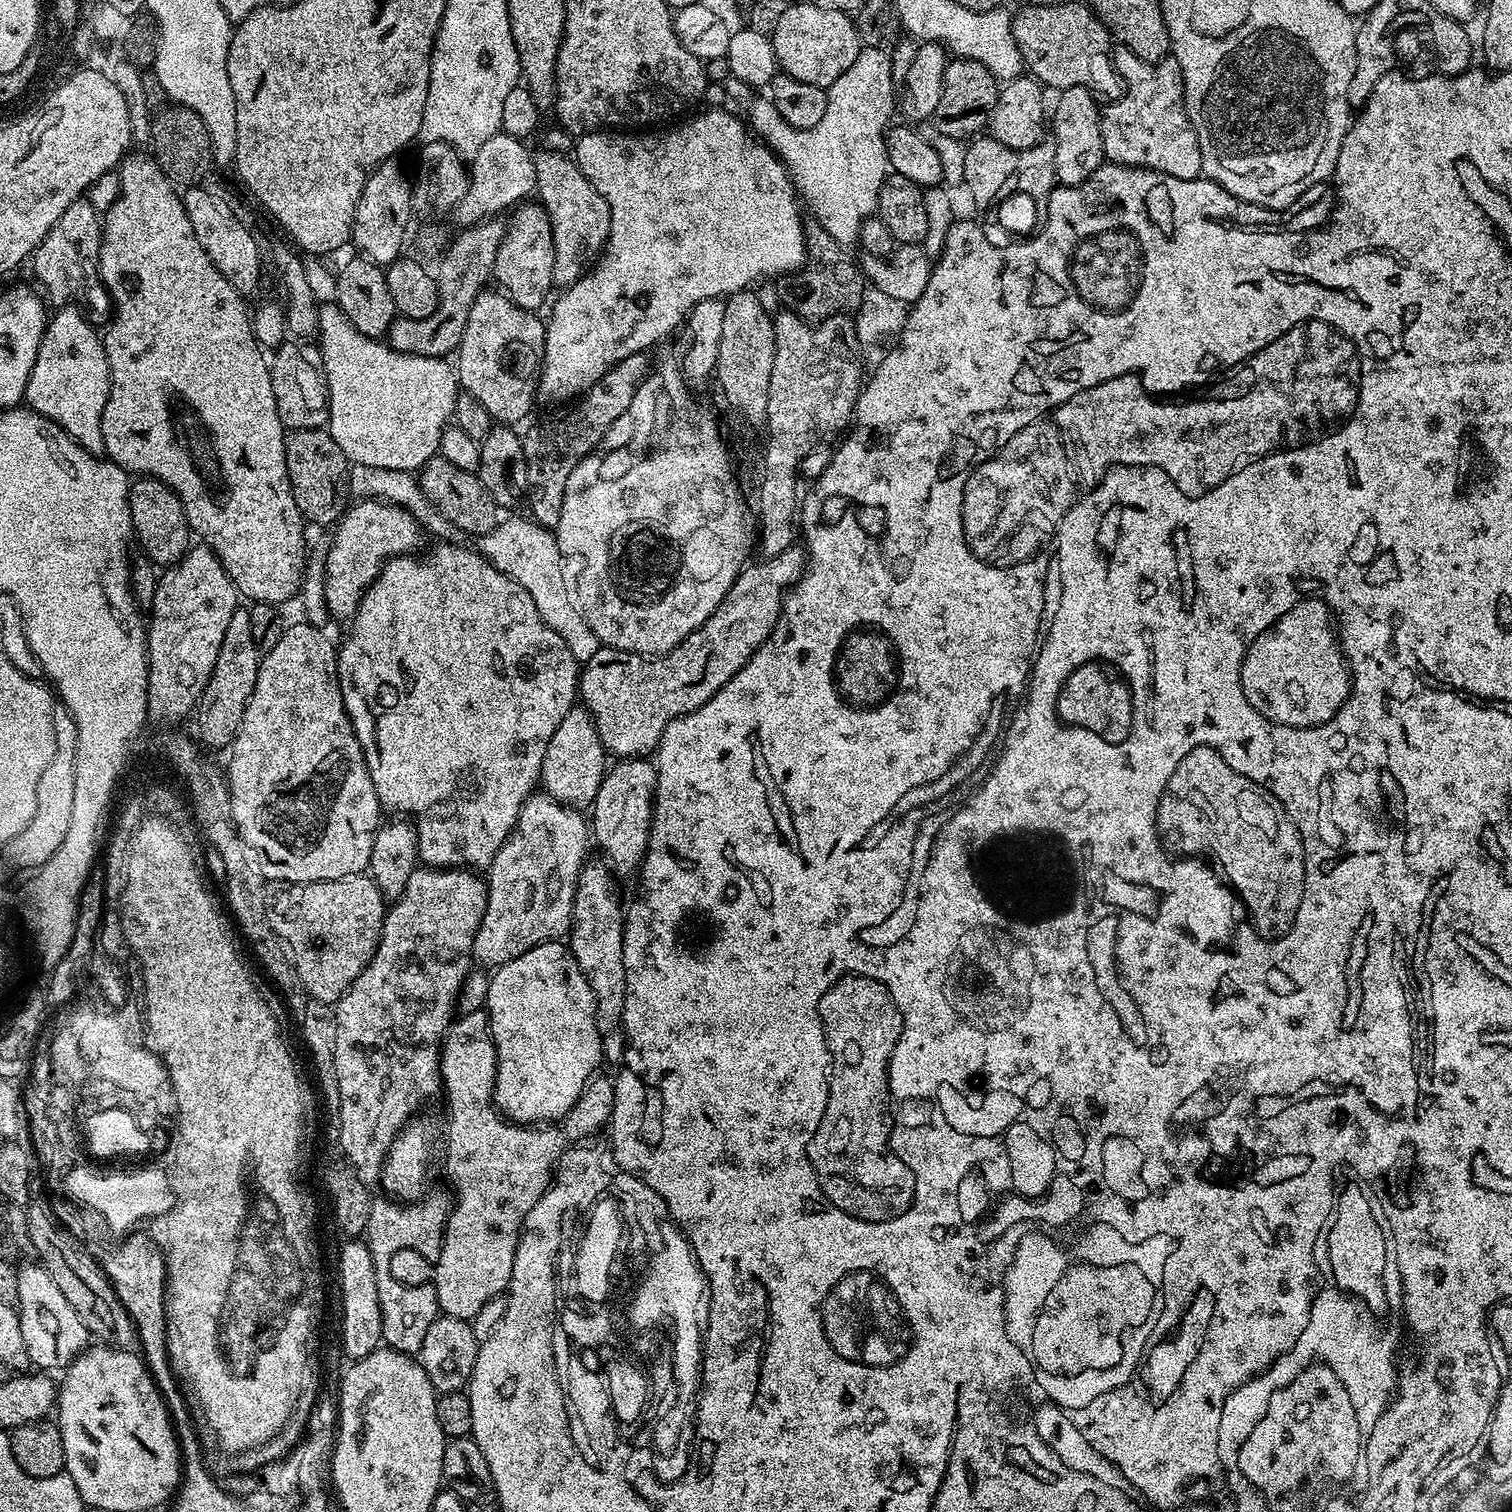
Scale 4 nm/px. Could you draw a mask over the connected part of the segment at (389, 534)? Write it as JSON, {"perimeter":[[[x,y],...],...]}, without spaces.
{"perimeter":[[[360,498],[340,517],[334,531],[332,546],[326,551],[324,559],[324,593],[329,617],[333,621],[347,621],[355,616],[360,599],[384,569],[384,563],[393,556],[415,553],[421,547],[422,525],[396,504],[375,498]]]}

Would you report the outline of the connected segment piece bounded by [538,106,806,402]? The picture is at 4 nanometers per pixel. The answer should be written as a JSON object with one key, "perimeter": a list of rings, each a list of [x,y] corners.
{"perimeter":[[[712,106],[707,110],[709,112],[697,111],[695,113],[697,116],[693,120],[685,119],[680,122],[685,122],[685,124],[677,123],[675,126],[665,127],[663,131],[652,130],[647,134],[625,134],[620,130],[597,130],[585,132],[575,141],[576,164],[590,182],[590,186],[594,186],[594,190],[598,190],[598,194],[606,198],[610,206],[610,230],[608,243],[604,245],[604,251],[600,253],[596,263],[573,284],[567,285],[561,291],[564,293],[556,301],[555,299],[551,301],[551,304],[553,303],[552,317],[547,317],[544,329],[544,363],[540,366],[538,381],[538,392],[541,397],[545,396],[548,400],[560,400],[556,402],[575,401],[583,396],[586,389],[598,383],[618,362],[630,358],[635,352],[647,353],[648,348],[654,347],[663,336],[670,335],[677,327],[676,332],[685,323],[688,313],[696,303],[704,299],[727,298],[736,292],[759,285],[765,278],[776,278],[772,276],[780,276],[783,272],[794,271],[795,273],[805,263],[805,221],[800,220],[802,208],[784,164],[767,145],[761,143],[749,131],[745,121],[739,115],[738,117],[731,116],[730,113],[723,112],[725,109],[720,106]]]}

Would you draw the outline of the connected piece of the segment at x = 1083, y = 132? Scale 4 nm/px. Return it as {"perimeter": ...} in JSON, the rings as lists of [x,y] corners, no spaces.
{"perimeter":[[[1074,86],[1063,89],[1056,100],[1056,113],[1050,116],[1050,139],[1056,145],[1054,170],[1061,185],[1081,184],[1105,163],[1100,125],[1101,105],[1091,87]]]}

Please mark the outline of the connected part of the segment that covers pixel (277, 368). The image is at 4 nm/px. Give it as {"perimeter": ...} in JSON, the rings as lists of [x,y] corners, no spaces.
{"perimeter":[[[285,342],[275,352],[268,373],[274,386],[276,409],[285,429],[324,428],[328,422],[328,374],[324,371],[324,357],[319,347]]]}

